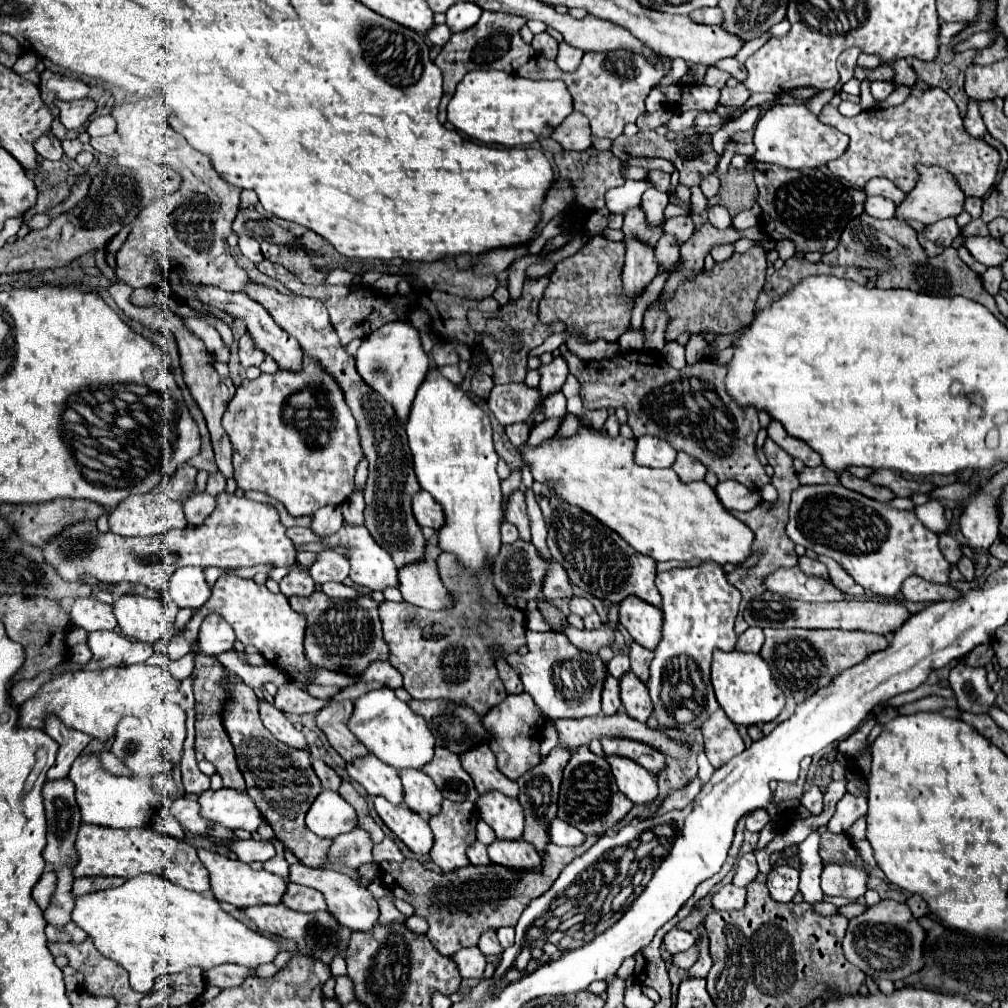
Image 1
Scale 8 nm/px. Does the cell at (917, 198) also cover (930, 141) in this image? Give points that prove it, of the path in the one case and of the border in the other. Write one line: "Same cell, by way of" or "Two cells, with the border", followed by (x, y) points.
Two cells, with the border (906, 194), (912, 191), (919, 181), (917, 164), (945, 169), (952, 177), (955, 177), (960, 189)

